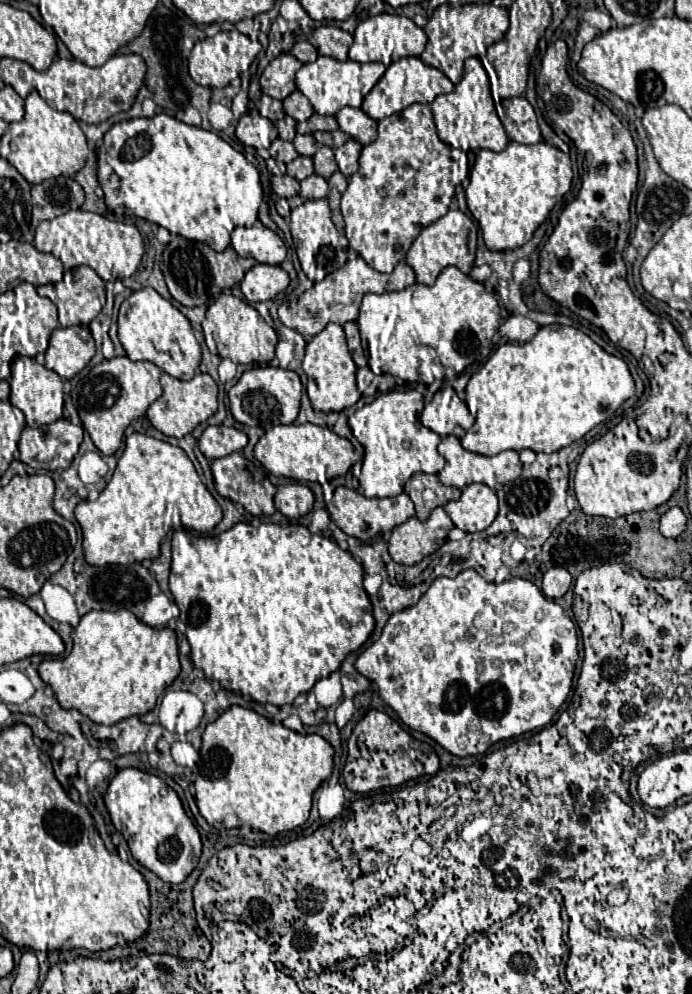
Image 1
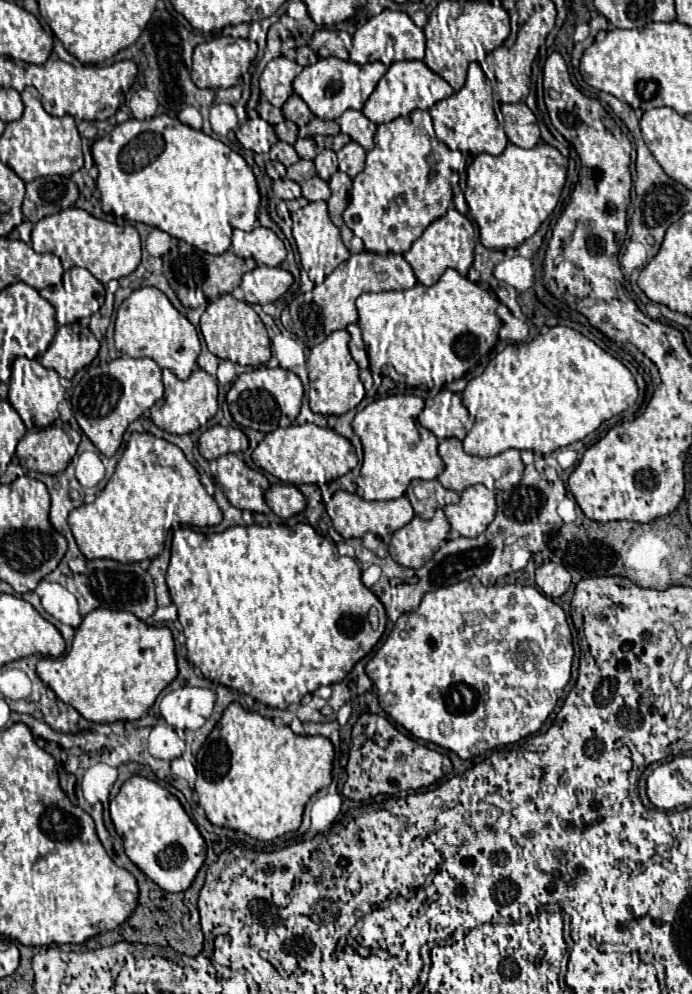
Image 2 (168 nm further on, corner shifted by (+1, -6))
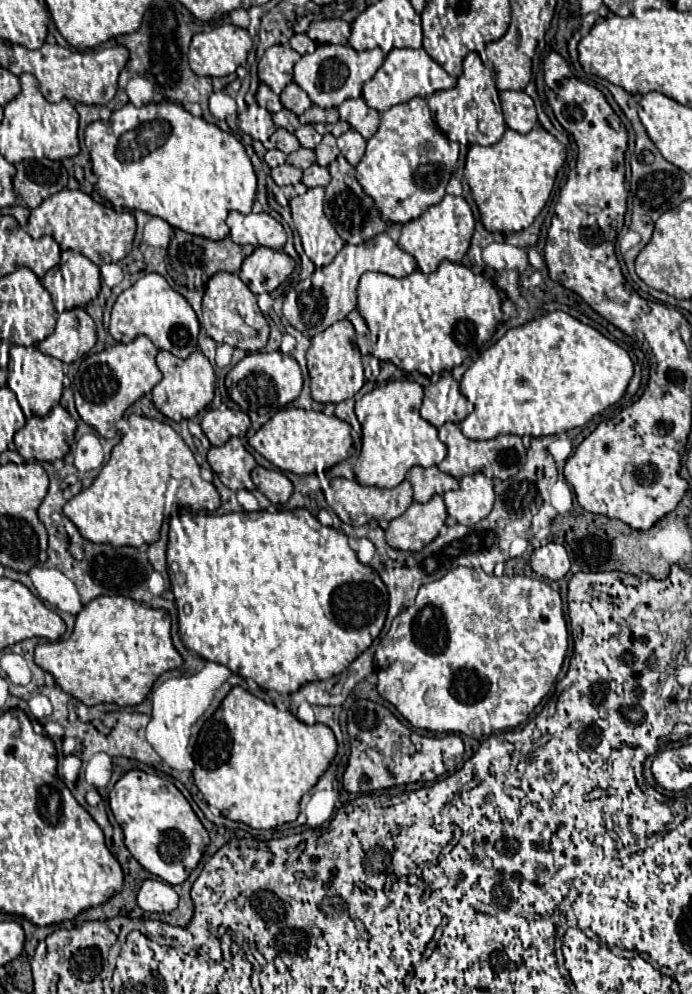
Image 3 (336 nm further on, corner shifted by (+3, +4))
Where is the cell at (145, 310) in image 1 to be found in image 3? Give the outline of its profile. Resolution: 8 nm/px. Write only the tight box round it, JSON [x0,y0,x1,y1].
[109,273,199,359]

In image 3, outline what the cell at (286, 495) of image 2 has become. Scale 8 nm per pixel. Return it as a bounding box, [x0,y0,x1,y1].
[251,465,293,505]

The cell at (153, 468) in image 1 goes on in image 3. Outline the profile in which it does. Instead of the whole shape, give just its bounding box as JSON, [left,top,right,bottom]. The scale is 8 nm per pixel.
[65,415,221,547]

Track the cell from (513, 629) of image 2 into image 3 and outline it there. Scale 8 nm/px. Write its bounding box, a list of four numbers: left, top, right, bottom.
[374,567,569,739]

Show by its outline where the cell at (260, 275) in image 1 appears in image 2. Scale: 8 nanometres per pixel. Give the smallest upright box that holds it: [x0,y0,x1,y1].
[243,267,293,305]

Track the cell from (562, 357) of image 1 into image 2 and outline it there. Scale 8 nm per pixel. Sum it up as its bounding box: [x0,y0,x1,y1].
[462,325,635,457]

